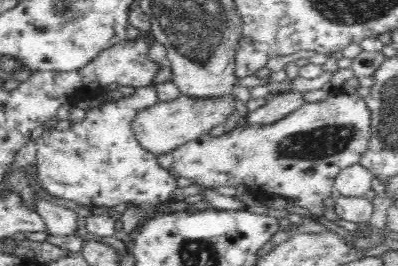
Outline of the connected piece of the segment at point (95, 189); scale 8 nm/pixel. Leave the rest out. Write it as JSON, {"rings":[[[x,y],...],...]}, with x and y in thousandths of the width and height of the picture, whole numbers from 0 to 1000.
{"rings":[[[374,316],[344,327],[324,365],[281,368],[246,402],[219,402],[214,447],[181,466],[173,489],[113,485],[90,526],[88,602],[106,714],[143,744],[186,752],[226,789],[319,763],[302,823],[309,868],[327,883],[372,793],[392,767],[425,756],[447,703],[445,665],[399,617],[389,575],[349,541],[329,477],[349,414],[394,383],[387,316]]]}

